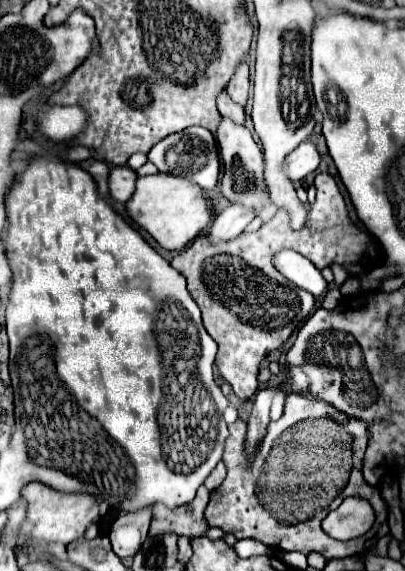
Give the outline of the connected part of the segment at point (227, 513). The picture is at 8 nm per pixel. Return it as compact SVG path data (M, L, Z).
M236 420L234 424L228 426L228 438L226 438L226 448L224 448L224 456L222 462L228 468L228 476L226 480L210 494L210 502L208 508L204 512L204 520L208 522L210 528L222 528L224 532L234 534L238 540L242 538L264 538L264 506L260 504L258 496L256 496L256 482L262 474L262 466L274 446L274 438L266 436L264 442L260 444L260 452L256 454L256 458L252 460L252 464L246 462L244 456L244 436L246 436L246 424L242 420Z

